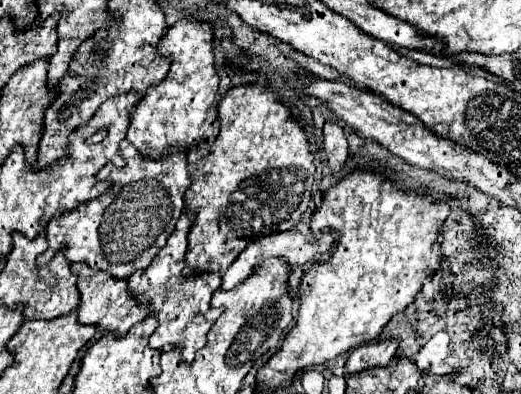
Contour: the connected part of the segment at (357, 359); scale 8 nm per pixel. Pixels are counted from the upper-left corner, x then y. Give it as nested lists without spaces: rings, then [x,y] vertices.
[[[377,340],[357,346],[347,358],[347,374],[363,372],[375,366],[387,366],[399,348],[399,340]]]

